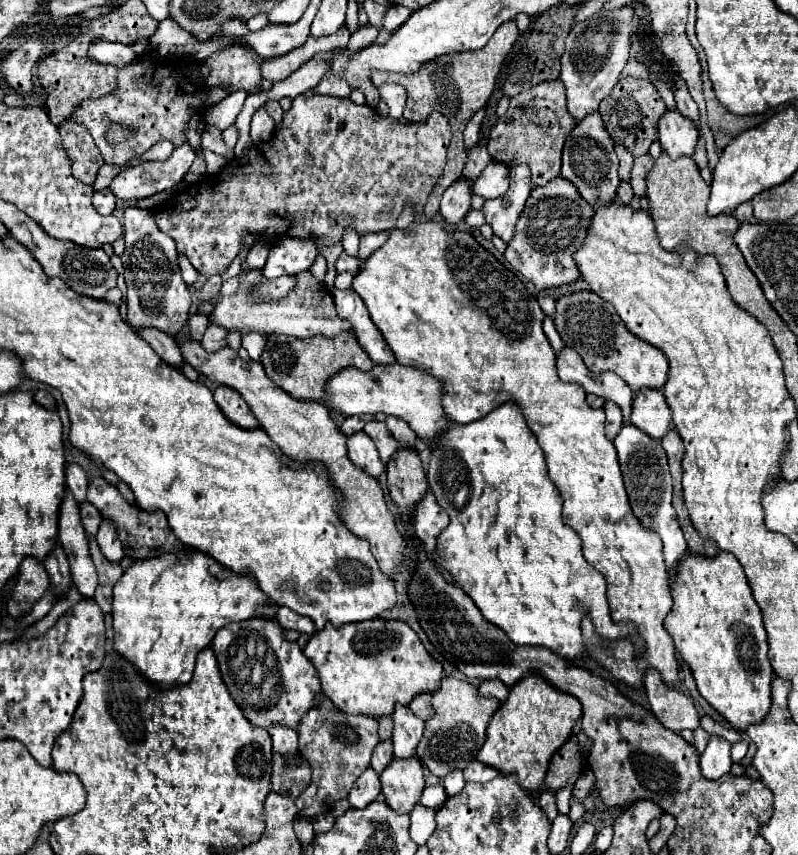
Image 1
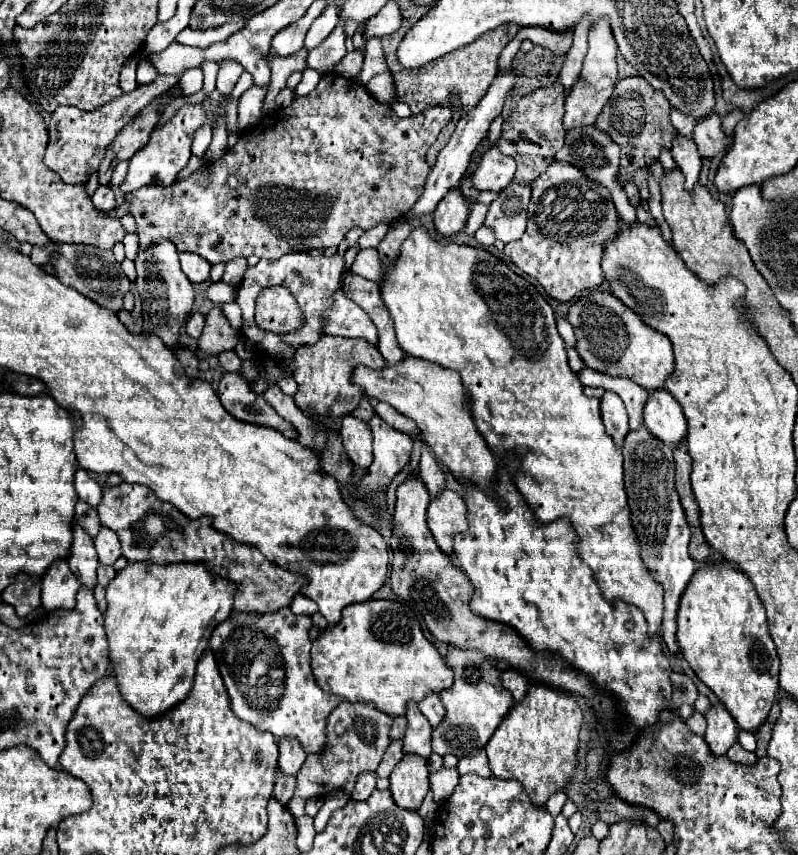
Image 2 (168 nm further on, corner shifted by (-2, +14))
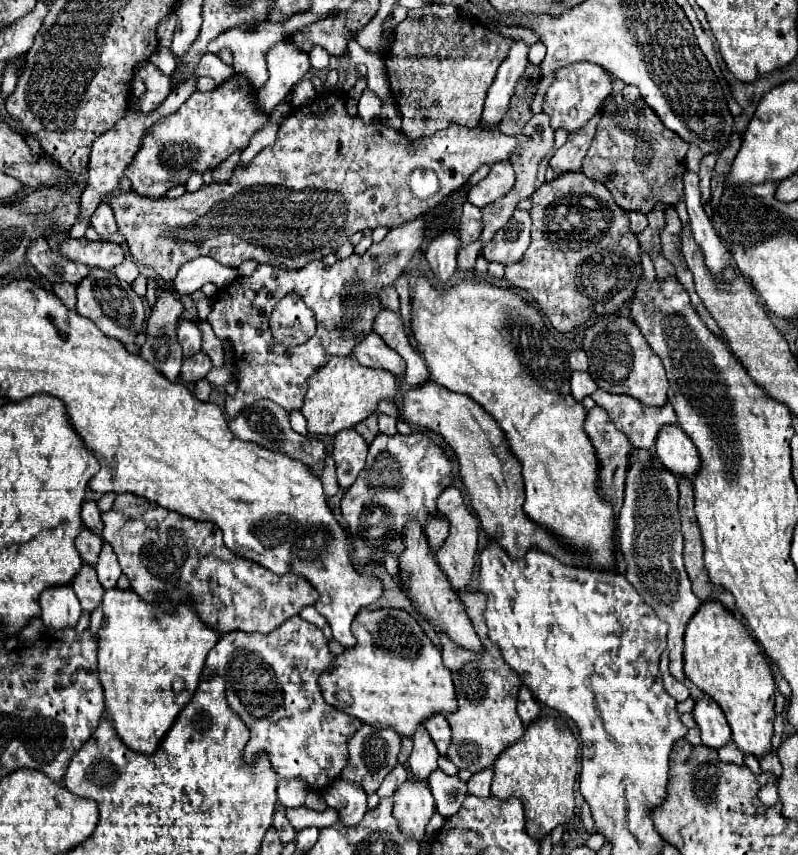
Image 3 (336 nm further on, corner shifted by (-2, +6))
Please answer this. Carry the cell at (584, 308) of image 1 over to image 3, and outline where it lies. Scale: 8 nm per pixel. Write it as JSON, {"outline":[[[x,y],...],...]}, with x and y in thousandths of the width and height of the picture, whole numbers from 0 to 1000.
{"outline":[[[778,368],[761,371],[761,378],[756,378],[756,385],[736,382],[731,387],[731,411],[738,418],[738,436],[753,455],[763,460],[793,462],[803,471],[816,476],[828,476],[836,471],[838,446],[833,439],[831,425],[811,404],[801,382],[786,371],[778,371]]]}

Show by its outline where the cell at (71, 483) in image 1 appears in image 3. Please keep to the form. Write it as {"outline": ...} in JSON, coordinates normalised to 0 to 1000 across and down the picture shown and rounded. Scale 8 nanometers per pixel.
{"outline":[[[107,586],[104,588],[104,614],[109,614],[112,619],[117,619],[122,626],[127,626],[127,619],[129,619],[129,612],[127,612],[127,598],[122,593],[119,586]]]}

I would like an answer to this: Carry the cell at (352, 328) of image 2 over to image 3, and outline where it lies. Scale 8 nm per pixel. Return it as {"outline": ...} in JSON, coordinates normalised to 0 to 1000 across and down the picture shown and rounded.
{"outline":[[[465,387],[465,389],[457,389],[445,408],[442,408],[442,418],[452,425],[452,427],[460,427],[460,429],[475,429],[475,432],[485,432],[490,434],[492,439],[505,439],[505,420],[492,411],[487,408],[480,396]]]}

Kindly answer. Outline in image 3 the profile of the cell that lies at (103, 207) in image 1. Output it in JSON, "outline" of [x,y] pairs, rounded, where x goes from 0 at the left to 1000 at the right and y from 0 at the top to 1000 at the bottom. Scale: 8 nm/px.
{"outline":[[[129,235],[119,249],[114,251],[114,265],[129,277],[134,280],[137,275],[142,275],[147,270],[147,263],[144,263],[144,251],[142,251],[142,244]]]}

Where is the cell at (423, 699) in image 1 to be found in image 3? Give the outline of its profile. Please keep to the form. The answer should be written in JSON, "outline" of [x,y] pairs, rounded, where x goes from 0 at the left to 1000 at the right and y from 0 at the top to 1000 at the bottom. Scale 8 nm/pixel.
{"outline":[[[540,836],[538,843],[530,843],[530,848],[538,855],[540,864],[545,867],[550,881],[558,883],[560,881],[560,874],[565,869],[565,853],[563,853],[560,841],[555,836]]]}

